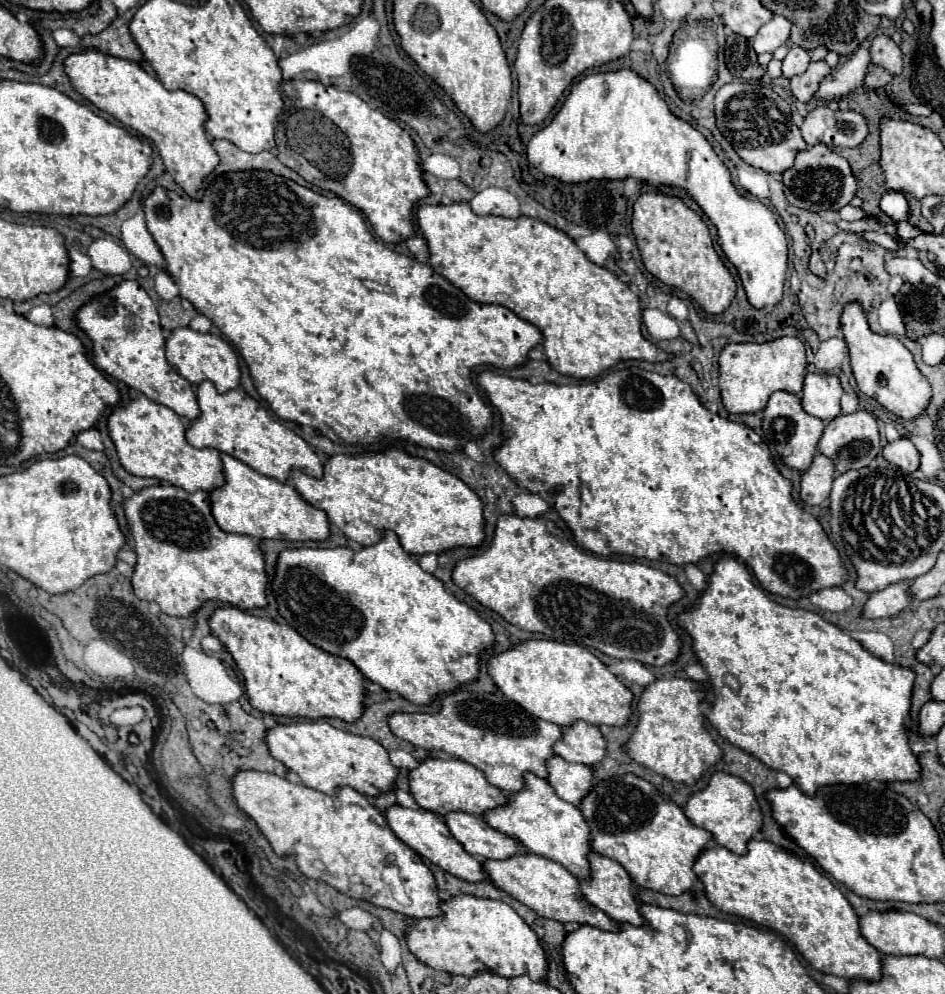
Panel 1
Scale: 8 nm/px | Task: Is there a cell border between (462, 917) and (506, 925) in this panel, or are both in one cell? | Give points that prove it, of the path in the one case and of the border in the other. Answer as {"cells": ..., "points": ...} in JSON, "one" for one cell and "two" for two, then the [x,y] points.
{"cells":"one","points":[[487,929]]}

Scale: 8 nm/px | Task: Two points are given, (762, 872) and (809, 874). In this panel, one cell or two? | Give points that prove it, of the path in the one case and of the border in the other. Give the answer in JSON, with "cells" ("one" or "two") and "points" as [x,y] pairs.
{"cells":"one","points":[[774,885],[806,885],[816,880]]}

